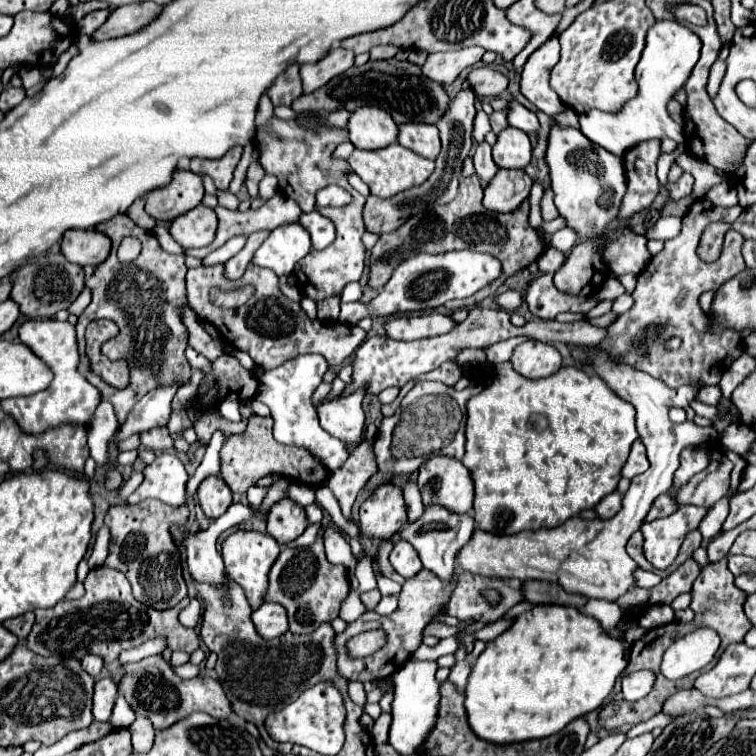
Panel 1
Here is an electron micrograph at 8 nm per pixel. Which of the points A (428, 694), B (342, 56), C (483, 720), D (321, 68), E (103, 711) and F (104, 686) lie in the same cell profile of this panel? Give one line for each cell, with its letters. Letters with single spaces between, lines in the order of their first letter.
A
B D
C
E F

